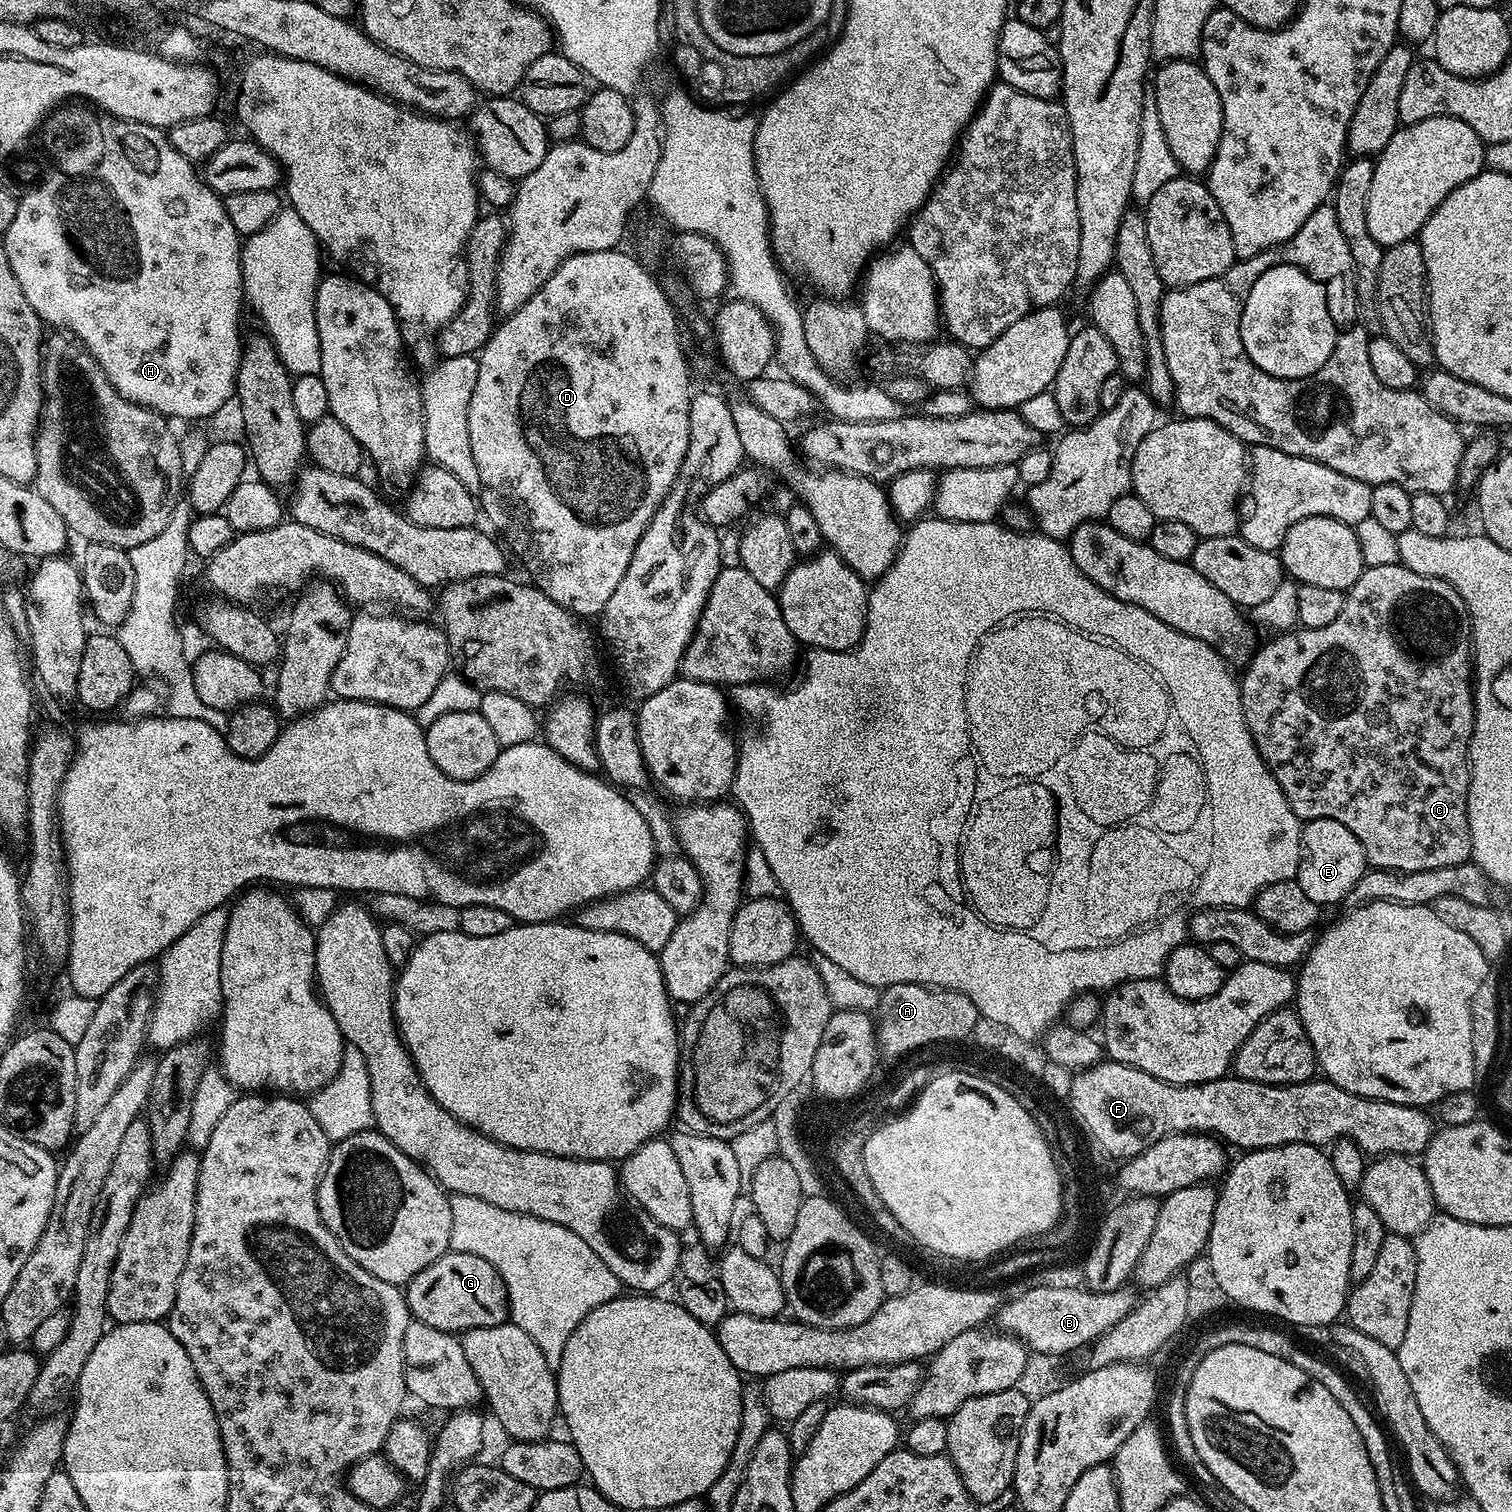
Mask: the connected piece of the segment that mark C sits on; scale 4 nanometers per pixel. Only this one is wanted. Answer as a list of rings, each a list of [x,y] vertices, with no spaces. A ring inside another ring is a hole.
[[[1391,564],[1390,566],[1365,567],[1364,573],[1354,582],[1354,586],[1349,588],[1342,606],[1342,614],[1330,622],[1330,626],[1318,626],[1317,628],[1300,628],[1291,632],[1281,632],[1271,637],[1273,640],[1264,645],[1252,658],[1248,664],[1248,669],[1244,672],[1244,677],[1239,677],[1240,701],[1242,702],[1242,714],[1246,718],[1246,726],[1256,743],[1258,754],[1266,762],[1266,766],[1274,774],[1278,786],[1286,794],[1286,802],[1290,802],[1290,810],[1302,821],[1312,819],[1333,819],[1340,822],[1351,831],[1362,844],[1365,850],[1365,858],[1372,868],[1385,868],[1387,872],[1417,872],[1418,870],[1438,870],[1442,866],[1458,866],[1469,863],[1472,855],[1472,839],[1470,838],[1470,797],[1468,787],[1470,786],[1470,770],[1468,769],[1468,747],[1470,738],[1474,730],[1474,718],[1476,717],[1476,697],[1474,695],[1474,653],[1472,651],[1472,617],[1466,606],[1466,602],[1444,580],[1439,580],[1436,576],[1426,574],[1414,574],[1404,564]]]

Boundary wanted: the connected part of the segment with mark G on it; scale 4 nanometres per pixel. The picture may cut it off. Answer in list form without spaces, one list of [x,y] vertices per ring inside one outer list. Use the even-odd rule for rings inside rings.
[[[445,1252],[408,1281],[403,1293],[411,1319],[426,1322],[434,1330],[463,1334],[474,1328],[498,1326],[509,1319],[506,1286],[498,1270],[478,1254]]]

